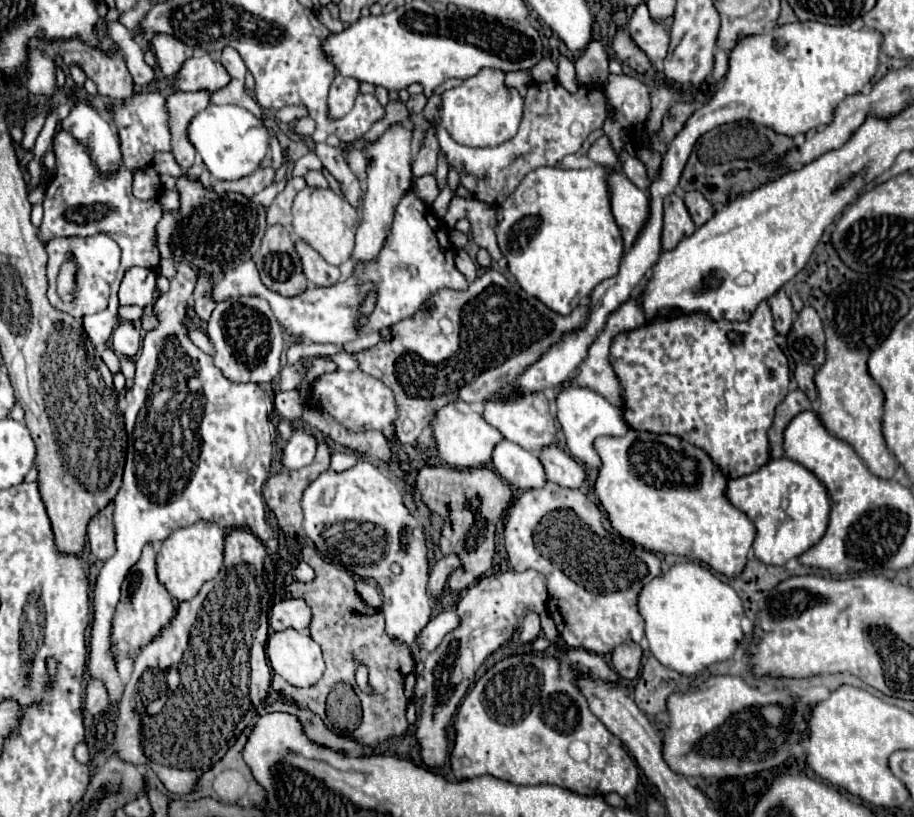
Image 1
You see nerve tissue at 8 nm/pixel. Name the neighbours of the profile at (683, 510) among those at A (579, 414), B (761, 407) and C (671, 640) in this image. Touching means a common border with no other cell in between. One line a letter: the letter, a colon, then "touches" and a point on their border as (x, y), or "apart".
A: touches (597, 451)
B: touches (689, 443)
C: touches (702, 564)

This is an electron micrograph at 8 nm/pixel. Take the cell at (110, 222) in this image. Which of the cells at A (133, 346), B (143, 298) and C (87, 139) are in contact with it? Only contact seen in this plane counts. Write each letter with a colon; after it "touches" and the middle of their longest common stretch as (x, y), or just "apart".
A: touches (114, 328)
B: touches (123, 276)
C: touches (89, 154)

